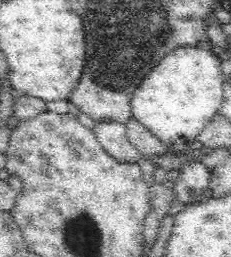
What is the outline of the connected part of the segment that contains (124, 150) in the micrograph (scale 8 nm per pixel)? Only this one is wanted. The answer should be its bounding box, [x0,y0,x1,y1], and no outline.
[93,119,140,162]

